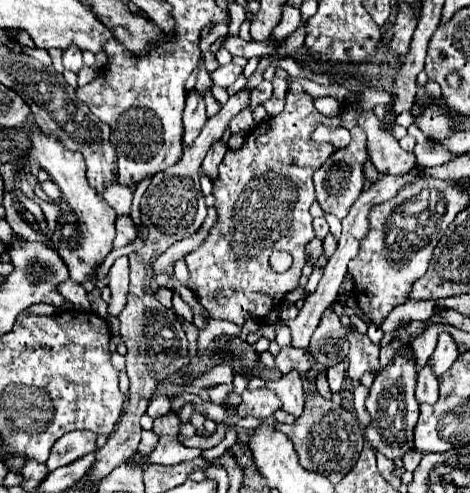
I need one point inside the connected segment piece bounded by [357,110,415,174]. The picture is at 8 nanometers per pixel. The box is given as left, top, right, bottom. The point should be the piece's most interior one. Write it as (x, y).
(384, 151)

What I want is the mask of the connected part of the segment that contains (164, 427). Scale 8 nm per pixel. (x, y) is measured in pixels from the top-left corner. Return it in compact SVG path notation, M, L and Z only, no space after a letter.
M169 412L169 414L163 414L163 416L155 418L153 430L155 430L155 434L159 434L159 436L163 436L163 434L177 436L177 434L179 434L179 416L173 414L173 412Z

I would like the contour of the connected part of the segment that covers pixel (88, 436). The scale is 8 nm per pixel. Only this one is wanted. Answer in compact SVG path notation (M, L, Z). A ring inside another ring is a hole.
M75 430L71 434L65 434L51 448L51 456L45 462L45 466L49 468L49 472L53 472L61 466L75 462L77 458L95 450L95 446L97 446L95 440L97 440L97 434L91 430Z

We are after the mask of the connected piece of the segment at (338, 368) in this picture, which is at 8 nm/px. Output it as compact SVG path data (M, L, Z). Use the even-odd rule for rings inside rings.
M339 362L339 364L335 364L327 370L327 382L329 382L329 388L333 392L343 390L343 384L345 384L345 366L343 366L343 362Z

